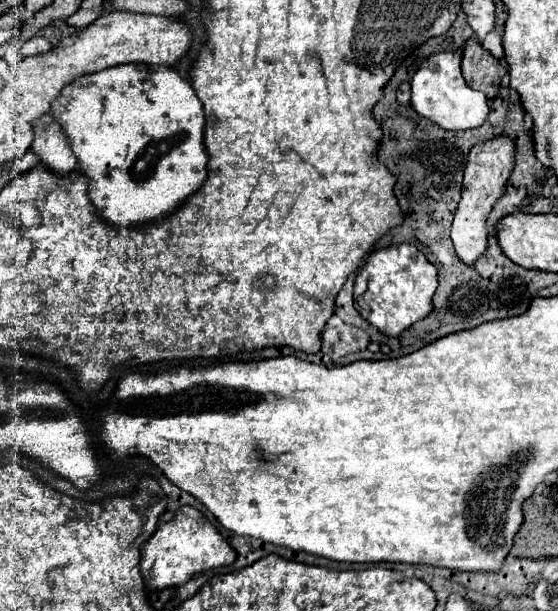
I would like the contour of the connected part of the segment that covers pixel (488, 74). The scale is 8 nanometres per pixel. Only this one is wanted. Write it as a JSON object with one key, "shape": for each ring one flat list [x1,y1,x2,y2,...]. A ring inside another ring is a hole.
{"shape":[[477,39,465,41,461,69,467,85,471,89,483,91,489,99,497,95,501,77,507,75,507,67,499,59,495,59,487,49,483,49]]}

